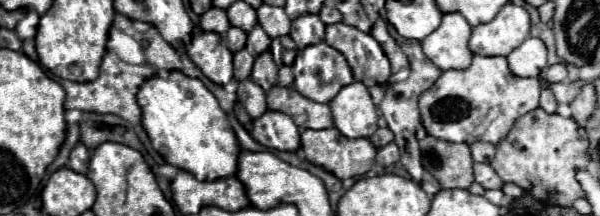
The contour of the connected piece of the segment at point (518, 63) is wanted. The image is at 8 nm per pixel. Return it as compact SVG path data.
M527 38L521 46L517 46L509 56L507 56L511 72L515 76L533 76L539 78L541 70L547 64L547 48L543 40L539 38Z

